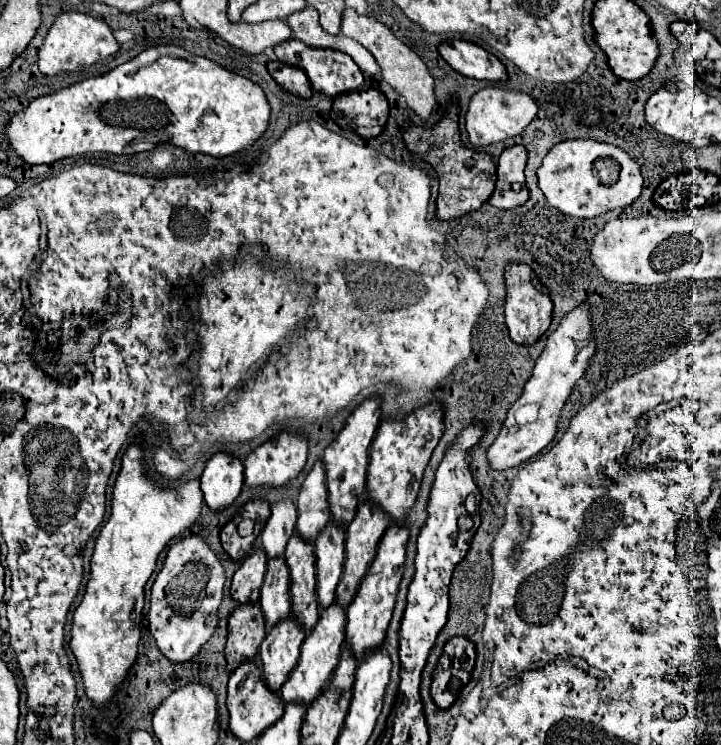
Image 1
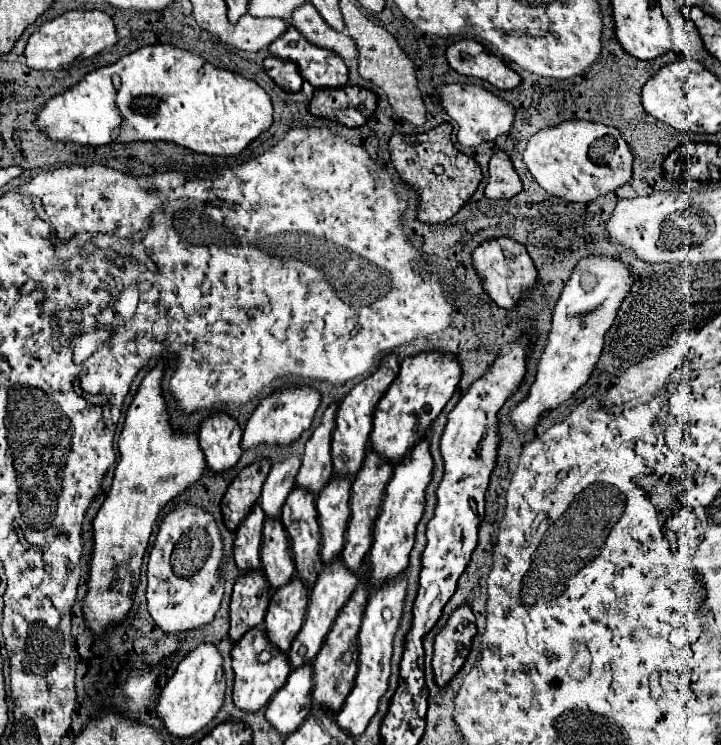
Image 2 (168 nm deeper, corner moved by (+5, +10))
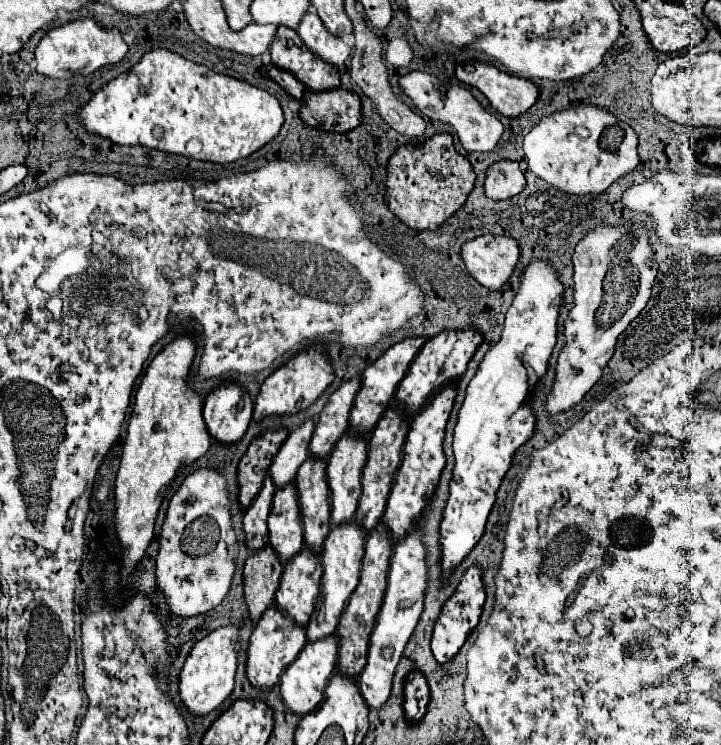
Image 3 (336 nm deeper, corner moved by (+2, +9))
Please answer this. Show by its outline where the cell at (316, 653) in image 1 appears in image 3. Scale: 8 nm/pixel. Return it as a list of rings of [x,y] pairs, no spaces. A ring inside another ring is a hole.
[[[344,522],[338,524],[330,530],[328,538],[324,540],[324,552],[322,552],[322,564],[324,564],[324,574],[322,574],[322,592],[320,600],[316,604],[314,614],[310,616],[310,622],[306,626],[308,640],[320,640],[324,636],[330,636],[338,628],[338,620],[344,612],[344,606],[348,604],[350,594],[358,586],[360,578],[360,564],[364,556],[364,542],[366,542],[366,532],[356,524],[356,522]]]

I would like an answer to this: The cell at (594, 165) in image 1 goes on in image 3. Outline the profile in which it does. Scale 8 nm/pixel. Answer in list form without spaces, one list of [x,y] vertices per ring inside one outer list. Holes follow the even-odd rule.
[[[580,104],[542,118],[526,136],[524,152],[530,170],[568,194],[600,194],[638,166],[638,134],[612,112]]]

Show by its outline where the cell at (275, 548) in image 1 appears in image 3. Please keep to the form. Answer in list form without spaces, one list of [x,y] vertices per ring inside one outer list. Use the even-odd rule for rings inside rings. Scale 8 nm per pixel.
[[[308,418],[284,440],[282,450],[276,454],[270,466],[270,476],[276,486],[284,486],[286,482],[294,480],[296,470],[310,454],[308,444],[310,444],[312,432],[314,432],[314,418]]]

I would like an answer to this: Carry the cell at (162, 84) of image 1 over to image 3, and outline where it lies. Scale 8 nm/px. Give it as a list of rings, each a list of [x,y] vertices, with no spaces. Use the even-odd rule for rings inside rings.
[[[162,48],[144,54],[142,60],[134,68],[110,80],[102,90],[98,90],[92,96],[92,100],[80,110],[78,118],[80,118],[80,124],[88,132],[96,132],[116,144],[126,144],[126,146],[140,144],[140,146],[156,148],[162,152],[172,152],[172,154],[180,154],[180,156],[188,156],[196,160],[208,160],[216,164],[226,164],[226,162],[234,162],[234,160],[250,156],[252,152],[268,144],[272,138],[276,138],[284,124],[280,102],[266,90],[250,86],[244,80],[216,74],[208,70],[206,66],[190,62]],[[154,126],[164,128],[162,140],[156,140],[152,136]],[[188,142],[196,142],[198,146],[190,148],[188,152],[186,148]]]

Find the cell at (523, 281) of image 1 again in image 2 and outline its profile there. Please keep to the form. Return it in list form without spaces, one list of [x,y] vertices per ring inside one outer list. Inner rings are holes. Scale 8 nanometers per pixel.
[[[505,237],[481,243],[479,249],[473,253],[473,265],[483,279],[485,291],[501,309],[517,307],[517,303],[527,295],[527,291],[537,285],[537,277],[539,277],[527,249],[521,243]]]

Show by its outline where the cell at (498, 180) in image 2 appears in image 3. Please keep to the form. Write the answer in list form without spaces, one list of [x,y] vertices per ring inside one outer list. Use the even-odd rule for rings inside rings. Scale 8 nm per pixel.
[[[500,160],[494,162],[486,170],[484,180],[484,192],[492,200],[506,200],[516,194],[520,194],[526,186],[526,178],[522,170],[518,168],[518,162],[512,160]]]

